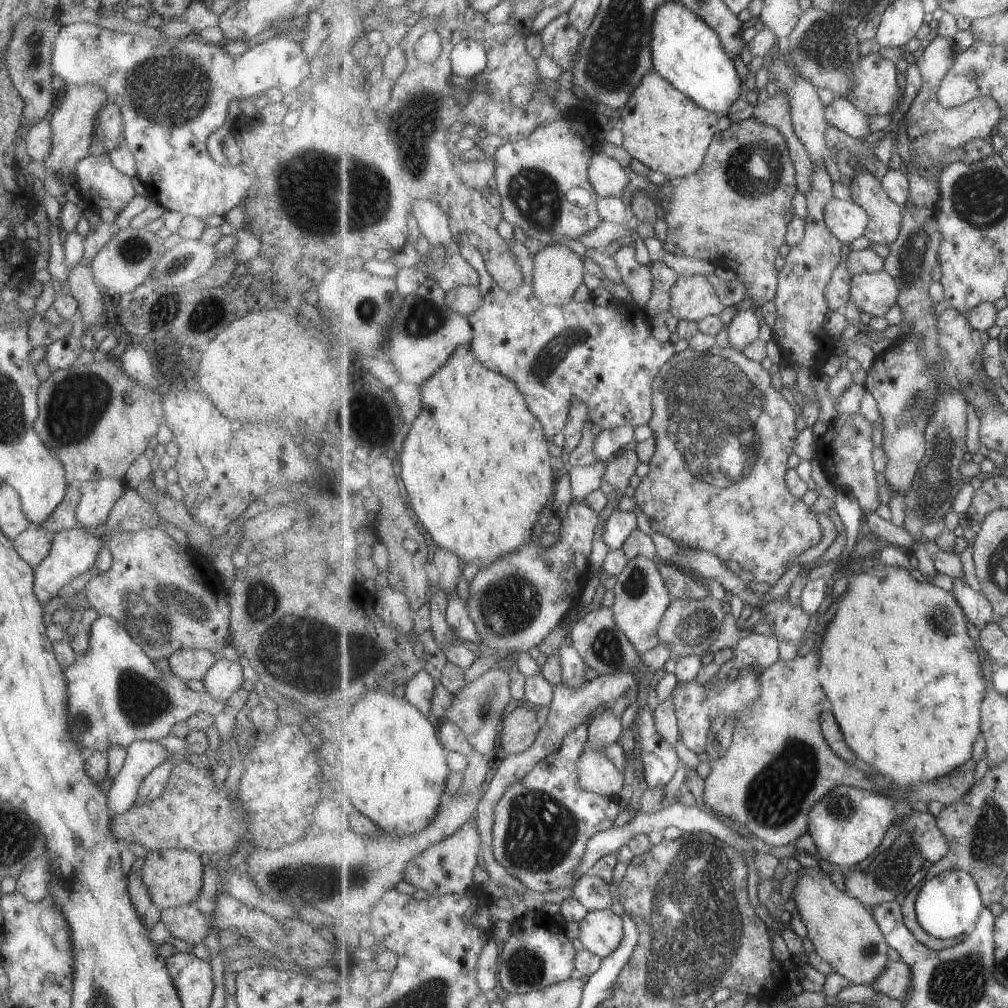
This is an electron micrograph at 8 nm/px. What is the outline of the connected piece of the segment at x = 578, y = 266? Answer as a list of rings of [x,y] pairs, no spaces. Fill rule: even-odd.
[[[563,243],[548,246],[539,250],[536,255],[536,294],[546,306],[566,306],[576,298],[578,288],[584,284],[586,278],[585,258],[578,255],[572,248]]]

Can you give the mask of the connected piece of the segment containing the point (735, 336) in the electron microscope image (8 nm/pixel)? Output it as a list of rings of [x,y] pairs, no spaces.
[[[754,307],[740,311],[729,325],[729,342],[740,351],[746,350],[760,338],[762,322]]]

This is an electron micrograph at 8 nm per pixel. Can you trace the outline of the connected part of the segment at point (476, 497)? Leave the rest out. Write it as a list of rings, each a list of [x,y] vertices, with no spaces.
[[[462,346],[450,360],[448,364],[444,366],[444,368],[440,368],[432,378],[428,378],[422,387],[422,392],[424,392],[424,410],[422,410],[422,414],[418,416],[416,422],[414,422],[414,426],[412,426],[411,431],[409,432],[403,446],[403,453],[402,453],[402,469],[401,469],[401,476],[406,484],[406,494],[409,497],[409,503],[411,504],[412,509],[416,513],[416,517],[425,525],[429,532],[431,532],[433,540],[437,542],[438,547],[442,546],[442,548],[448,548],[448,550],[452,550],[452,552],[458,552],[458,556],[460,556],[461,560],[467,564],[474,564],[474,562],[478,563],[479,566],[482,568],[484,566],[490,566],[490,564],[494,564],[498,558],[502,558],[504,556],[508,556],[508,554],[512,552],[516,552],[516,550],[520,550],[522,546],[528,544],[532,540],[532,536],[534,536],[534,528],[536,528],[536,524],[538,521],[541,520],[541,515],[543,514],[544,510],[550,505],[555,504],[554,496],[556,496],[556,477],[559,475],[559,469],[554,462],[555,457],[552,456],[552,450],[550,450],[550,444],[546,441],[548,438],[547,430],[545,424],[542,422],[542,419],[532,410],[531,404],[527,400],[527,395],[523,392],[520,388],[519,383],[514,382],[512,378],[502,374],[498,371],[494,371],[488,366],[484,364],[484,362],[480,362],[480,359],[476,357],[475,350],[470,346]]]

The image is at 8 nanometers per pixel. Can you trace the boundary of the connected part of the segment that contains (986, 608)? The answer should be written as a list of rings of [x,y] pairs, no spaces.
[[[956,578],[953,592],[966,611],[967,618],[975,625],[982,628],[994,623],[995,606],[986,594],[972,588],[966,580]]]

